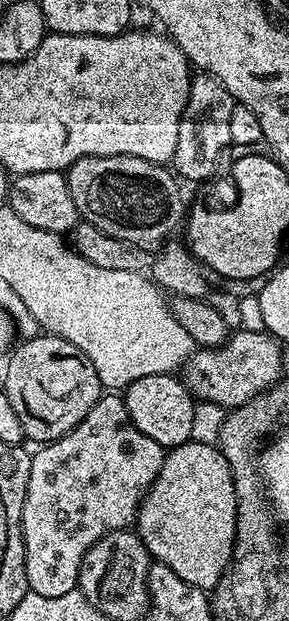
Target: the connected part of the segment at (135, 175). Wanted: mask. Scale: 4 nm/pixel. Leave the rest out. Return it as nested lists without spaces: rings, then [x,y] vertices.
[[[125,154],[80,158],[68,167],[66,181],[83,221],[137,248],[171,239],[186,218],[181,183],[167,165],[158,162]]]

